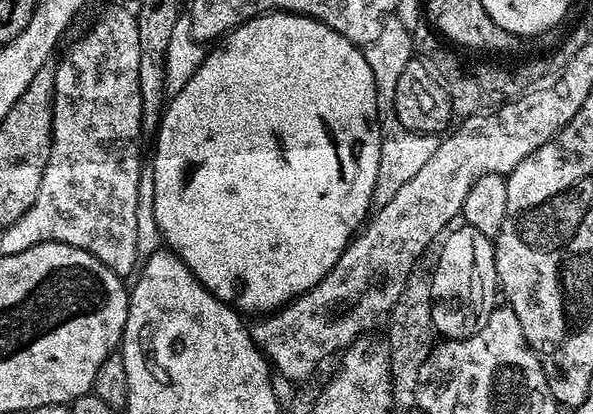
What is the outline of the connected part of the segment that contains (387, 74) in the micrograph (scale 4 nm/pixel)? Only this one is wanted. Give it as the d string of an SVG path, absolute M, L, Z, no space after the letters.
M388 18L381 26L381 34L371 44L366 45L369 70L373 70L373 82L377 82L377 114L379 129L383 131L381 138L381 162L377 162L377 184L373 186L372 205L378 206L389 202L393 194L401 191L401 186L429 162L429 157L437 151L441 140L438 135L423 135L403 129L394 110L394 95L397 82L406 63L413 58L413 41L409 29L401 26L398 18Z

